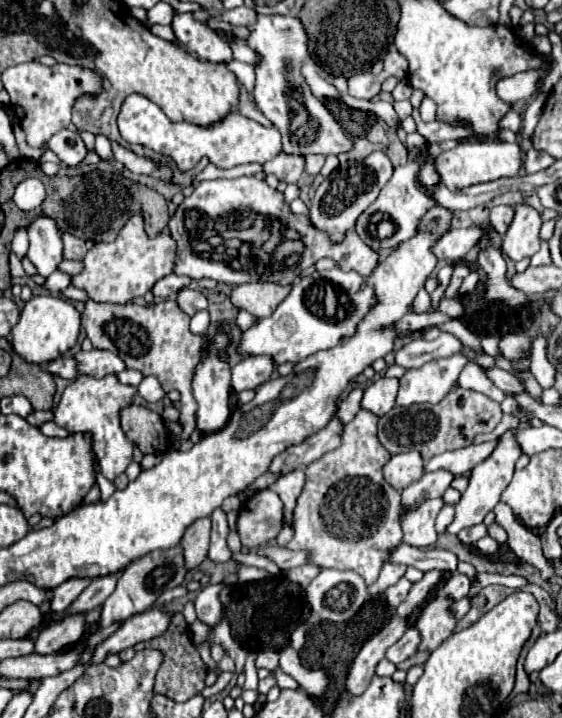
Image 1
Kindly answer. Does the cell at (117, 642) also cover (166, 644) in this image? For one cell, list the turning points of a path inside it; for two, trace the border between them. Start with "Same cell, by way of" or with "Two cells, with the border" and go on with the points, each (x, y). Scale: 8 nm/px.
Two cells, with the border (119, 654), (124, 649), (135, 647), (137, 644), (151, 641), (163, 635), (170, 626), (176, 610)

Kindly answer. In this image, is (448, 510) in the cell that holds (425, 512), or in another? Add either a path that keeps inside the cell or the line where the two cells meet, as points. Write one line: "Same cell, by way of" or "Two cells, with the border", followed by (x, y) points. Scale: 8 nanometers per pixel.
Two cells, with the border (439, 534), (435, 528), (435, 520), (438, 516), (438, 513), (440, 512), (440, 509), (442, 509), (445, 503)

